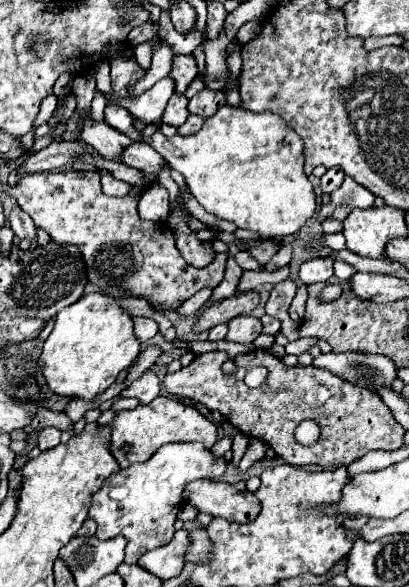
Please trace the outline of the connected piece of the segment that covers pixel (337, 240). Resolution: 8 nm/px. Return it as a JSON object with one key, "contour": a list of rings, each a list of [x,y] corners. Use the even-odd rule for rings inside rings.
{"contour":[[[322,233],[322,240],[325,245],[330,247],[334,251],[340,251],[342,249],[346,249],[345,237],[342,233],[337,234],[326,234]]]}

